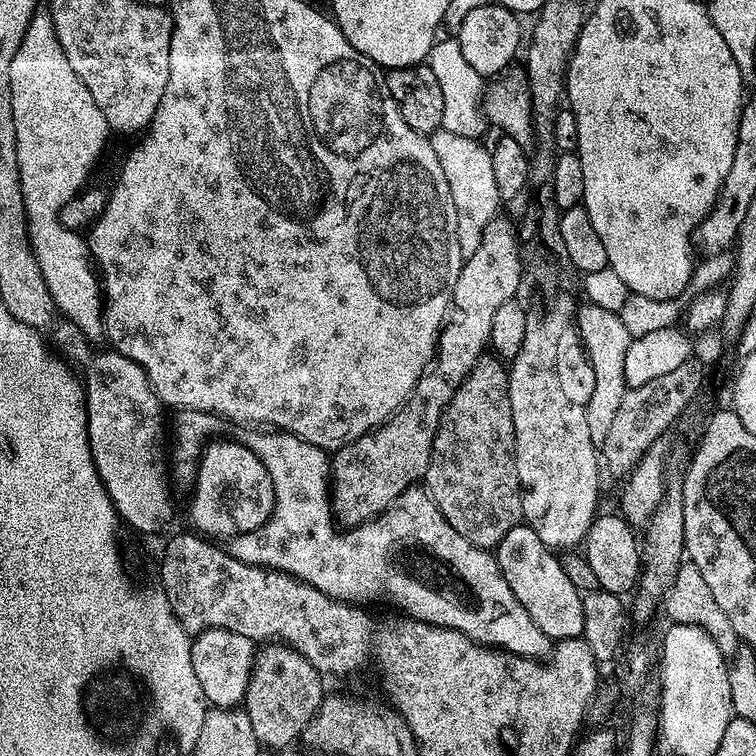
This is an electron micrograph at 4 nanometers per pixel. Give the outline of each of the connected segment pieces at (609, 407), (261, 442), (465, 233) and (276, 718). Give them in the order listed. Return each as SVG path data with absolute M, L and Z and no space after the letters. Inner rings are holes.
M587 302L581 305L576 310L576 327L596 377L595 389L585 406L586 424L589 427L590 440L596 449L600 450L603 449L607 435L610 434L614 413L628 389L625 382L625 356L632 337L624 327L619 313Z
M260 430L257 432L260 432L257 436L247 437L246 443L252 449L252 453L262 462L262 466L266 466L266 474L270 474L272 479L276 501L274 502L274 510L267 522L246 534L231 537L227 541L226 550L231 556L247 564L256 564L260 568L274 568L277 572L289 572L291 576L297 576L299 580L304 580L310 586L322 590L322 594L326 594L331 600L364 602L360 600L366 599L367 596L376 596L379 592L385 592L398 607L405 608L408 611L405 613L413 620L425 620L428 624L436 624L440 628L453 628L480 644L487 644L490 648L502 648L505 652L512 652L516 656L544 658L551 653L554 647L553 641L549 640L546 634L542 634L542 630L538 630L538 626L534 626L534 618L530 618L530 614L526 614L522 602L518 602L518 598L514 598L514 590L510 590L506 578L502 578L502 570L498 566L495 555L487 548L474 546L474 542L466 542L466 538L462 538L462 534L458 534L458 530L454 530L454 526L450 526L450 522L446 522L442 510L438 510L438 506L423 487L413 486L408 488L385 512L380 513L372 520L365 521L364 524L357 524L354 528L341 530L332 515L329 453L310 442L301 440L292 432L281 432L279 430Z
M441 128L430 137L434 146L434 154L438 154L438 162L442 166L442 174L446 174L446 182L450 182L450 198L454 198L456 211L456 237L458 250L469 256L482 246L482 234L486 226L501 211L502 201L498 194L498 185L494 183L494 162L492 153L483 148L481 141L474 137L463 137L452 134Z
M268 642L257 651L242 702L256 740L263 747L280 748L303 735L326 694L322 680L323 673L286 644Z

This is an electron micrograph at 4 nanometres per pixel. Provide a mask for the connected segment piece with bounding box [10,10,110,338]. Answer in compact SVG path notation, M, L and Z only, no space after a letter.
M37 11L18 46L18 54L14 54L14 62L10 62L10 94L14 106L20 185L24 195L24 212L28 215L28 235L32 241L32 252L36 256L45 282L48 283L57 309L63 315L65 312L68 315L65 317L80 327L85 336L99 337L102 332L102 284L90 259L87 239L79 231L70 229L61 222L60 211L74 197L80 195L89 183L88 175L108 144L110 129L102 110L98 110L98 102L94 102L82 78L74 74L74 66L70 66L56 37L51 11Z

